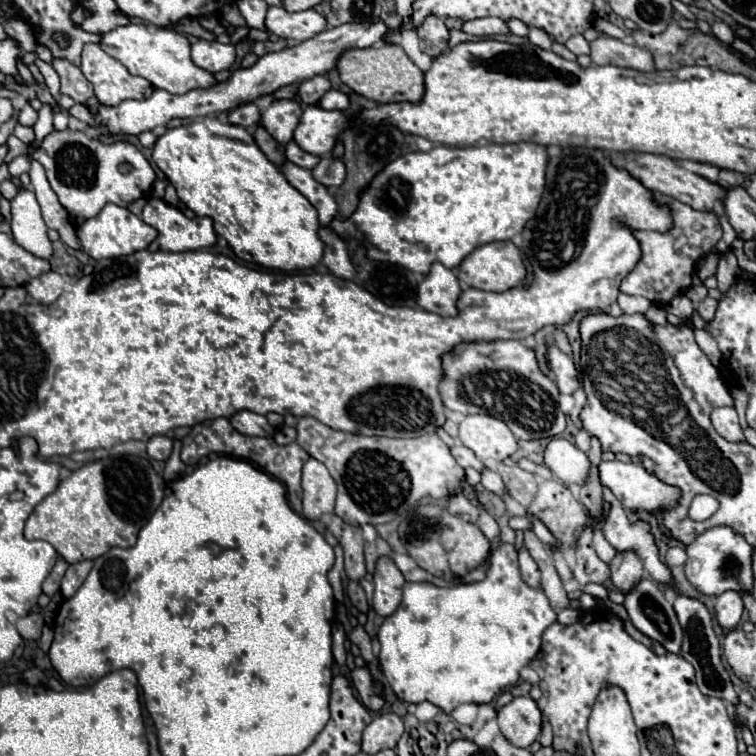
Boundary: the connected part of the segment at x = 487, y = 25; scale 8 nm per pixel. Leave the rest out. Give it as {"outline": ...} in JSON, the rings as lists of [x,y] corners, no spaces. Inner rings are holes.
{"outline":[[[476,18],[476,20],[464,22],[462,30],[474,36],[492,36],[492,34],[506,34],[508,26],[500,18]]]}

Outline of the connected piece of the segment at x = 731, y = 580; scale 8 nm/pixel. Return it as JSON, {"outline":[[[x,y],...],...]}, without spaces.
{"outline":[[[714,526],[700,534],[686,548],[686,578],[696,586],[698,592],[706,596],[720,596],[726,590],[734,590],[738,594],[752,592],[754,574],[752,574],[752,556],[754,548],[744,540],[742,534],[734,532],[728,526]]]}

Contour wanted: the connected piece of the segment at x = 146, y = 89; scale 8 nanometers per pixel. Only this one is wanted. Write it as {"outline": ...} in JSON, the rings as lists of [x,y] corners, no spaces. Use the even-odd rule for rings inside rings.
{"outline":[[[86,44],[82,50],[80,70],[92,82],[100,104],[116,106],[122,100],[144,100],[152,94],[154,86],[130,74],[118,60],[110,58],[98,44]]]}

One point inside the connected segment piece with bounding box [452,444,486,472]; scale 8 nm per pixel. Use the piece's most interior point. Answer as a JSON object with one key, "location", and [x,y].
{"location":[466,458]}

